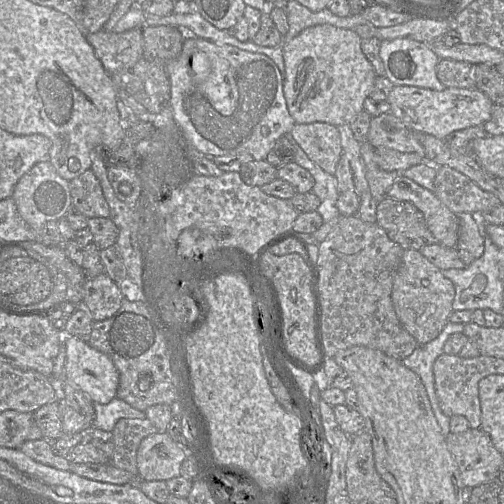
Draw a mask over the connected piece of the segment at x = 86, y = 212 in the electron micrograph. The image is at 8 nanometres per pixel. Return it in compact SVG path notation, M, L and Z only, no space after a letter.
M91 169L69 182L72 206L87 218L109 217L110 208Z

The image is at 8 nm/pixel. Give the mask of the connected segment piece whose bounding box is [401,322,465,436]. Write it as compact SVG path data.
M448 322L434 340L424 345L418 345L411 355L401 361L405 367L412 370L420 378L435 418L445 436L450 433L450 417L446 416L439 406L435 392L433 364L436 358L444 353L443 346L449 336L454 333L462 333L464 325Z

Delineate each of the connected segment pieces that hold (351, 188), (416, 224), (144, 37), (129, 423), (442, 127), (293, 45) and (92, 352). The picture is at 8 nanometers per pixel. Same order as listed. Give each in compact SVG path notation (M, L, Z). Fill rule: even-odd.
M342 152L340 156L334 175L337 179L337 209L340 215L356 215L360 204L360 198L356 193L350 161L344 152Z
M383 197L377 204L376 223L404 250L436 243L422 212L411 202Z
M165 25L134 28L121 33L103 29L86 32L86 39L118 89L124 89L151 113L160 113L165 107L171 107L166 65L179 56L185 38L178 28Z
M147 418L119 419L112 431L114 451L110 464L131 473L137 483L137 450L144 438L155 433L158 433L158 429Z
M395 85L388 95L387 102L390 106L390 112L408 128L432 135L438 139L444 139L455 131L484 124L491 118L495 108L489 97L477 88L445 88L442 91L435 91L415 86Z
M330 24L308 27L283 46L285 67L283 92L288 111L295 123L325 122L336 127L350 122L362 111L364 101L370 96L376 79L373 66L361 49L361 37L354 29L344 29Z
M62 333L66 347L65 381L86 393L93 403L107 404L117 395L119 373L106 354L68 333Z

